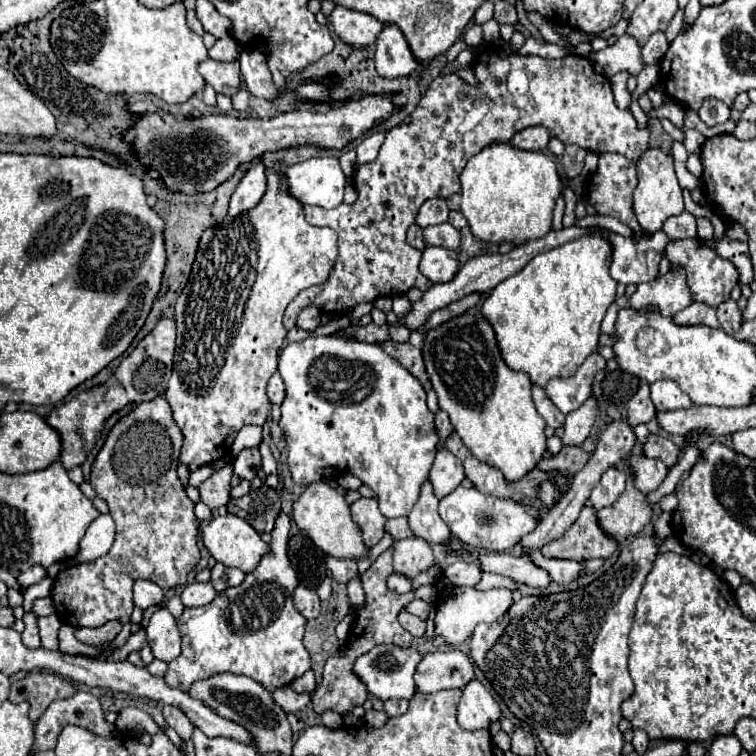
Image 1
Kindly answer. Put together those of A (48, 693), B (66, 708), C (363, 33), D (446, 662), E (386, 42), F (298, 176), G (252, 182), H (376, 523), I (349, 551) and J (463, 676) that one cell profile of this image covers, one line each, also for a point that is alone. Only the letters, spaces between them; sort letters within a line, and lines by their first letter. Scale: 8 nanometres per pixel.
A
B
C
D J
E
F
G
H
I

